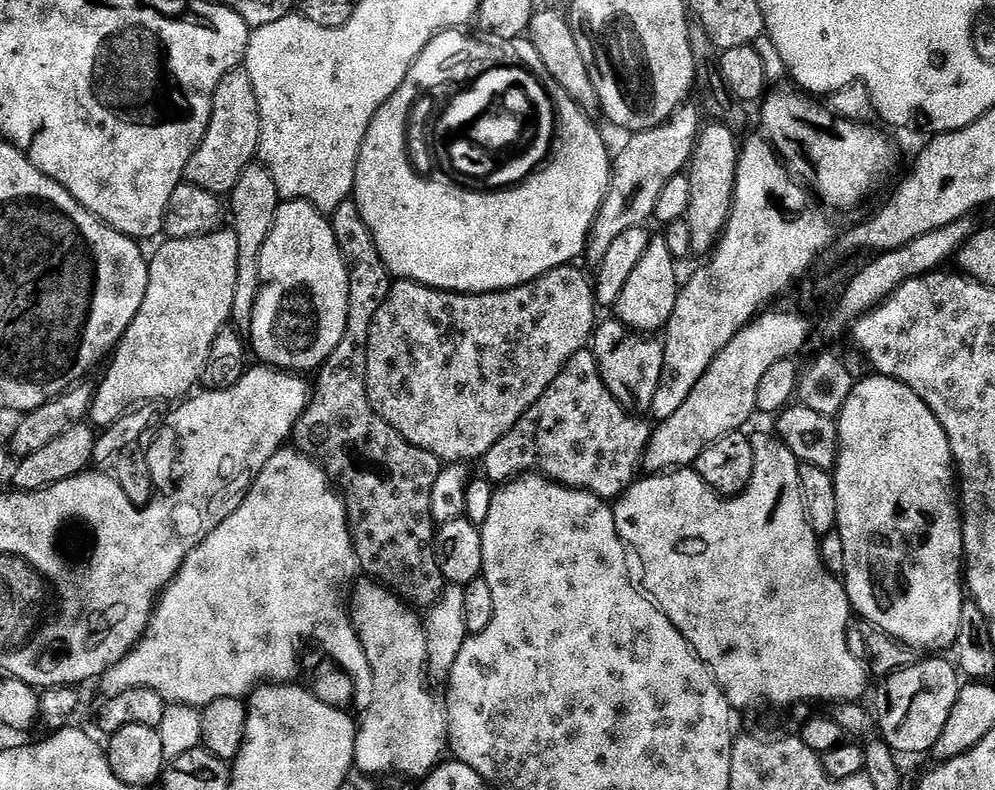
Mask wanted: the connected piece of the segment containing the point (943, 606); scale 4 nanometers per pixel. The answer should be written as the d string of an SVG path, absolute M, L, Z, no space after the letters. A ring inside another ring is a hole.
M871 374L865 380L857 379L852 385L852 393L846 406L838 417L840 430L840 456L836 460L834 479L838 494L838 518L836 528L842 538L842 547L846 549L846 570L842 573L842 583L848 592L848 601L852 604L855 615L867 623L893 636L895 640L913 650L925 648L925 653L940 654L943 648L951 649L958 638L958 626L962 626L962 606L966 599L966 565L964 563L964 539L962 538L962 505L958 499L958 476L953 468L952 447L946 430L938 418L918 398L910 386L898 382L889 376Z

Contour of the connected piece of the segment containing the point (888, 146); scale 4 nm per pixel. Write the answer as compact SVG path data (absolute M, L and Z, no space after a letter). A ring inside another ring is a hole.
M772 90L763 97L759 105L763 139L772 145L789 173L807 185L825 209L858 207L896 164L896 148L891 138L871 128L871 123L848 120L837 115L827 103L819 104L819 99L795 91Z

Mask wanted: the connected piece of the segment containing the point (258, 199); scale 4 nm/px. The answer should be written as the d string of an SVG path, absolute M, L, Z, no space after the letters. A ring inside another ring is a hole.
M259 162L249 164L242 174L242 178L238 178L238 182L230 194L231 200L232 221L230 221L230 227L238 238L238 282L234 286L234 306L230 324L241 337L248 338L252 334L254 306L260 293L262 246L266 246L266 238L270 238L276 211L280 209L282 201L278 194L278 186L274 186L274 178L270 178L268 171Z

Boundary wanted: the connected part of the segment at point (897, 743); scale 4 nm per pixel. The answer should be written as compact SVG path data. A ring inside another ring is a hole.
M920 658L909 668L900 668L894 675L883 681L884 689L880 692L880 705L874 708L874 720L878 725L879 739L884 740L892 747L893 752L904 756L920 756L931 753L932 747L938 742L938 738L949 721L950 710L958 700L962 687L962 676L957 665L944 658Z

